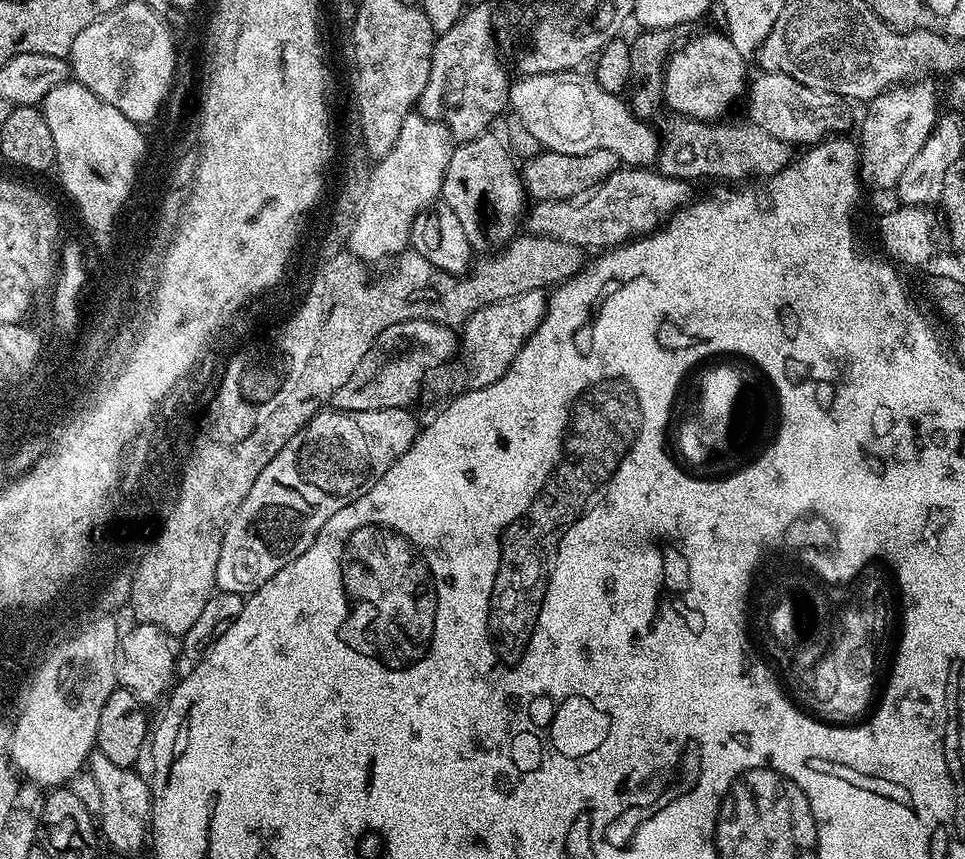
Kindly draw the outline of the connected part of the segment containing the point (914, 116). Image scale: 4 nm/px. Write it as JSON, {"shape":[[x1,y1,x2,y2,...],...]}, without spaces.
{"shape":[[928,80,897,84,867,101,868,109,858,120,858,175,867,187,895,189,907,164,922,150,922,142,926,142,938,119,936,88]]}

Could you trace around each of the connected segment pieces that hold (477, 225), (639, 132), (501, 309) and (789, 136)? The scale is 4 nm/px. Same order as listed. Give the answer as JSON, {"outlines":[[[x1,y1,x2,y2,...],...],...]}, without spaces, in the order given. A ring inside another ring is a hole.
{"outlines":[[[492,130,486,131,478,138,457,143,453,147,450,166,446,166,439,195,439,199,454,210,458,222,462,222,462,230,466,230,466,238,480,254,487,253,491,244,507,245,517,235,516,227,519,224,521,227,521,217,526,212,521,169,512,161,510,148,508,153,507,146,494,133]],[[573,70,571,72,547,72,546,74,534,74,533,76,521,75,519,77,520,81,513,83,508,90,508,104,510,108,516,111,516,116,520,119,519,127,523,131,528,132,534,137,537,145,541,149,547,150,549,152,557,152,558,154,590,154,590,150,610,150,610,154,614,154,619,158,621,165,631,166,634,168,647,168,649,166,655,165,656,163,656,153,658,151,658,132,655,127,651,128,649,121,647,119,641,118,636,115,632,110,631,103,623,95,615,96,609,92,604,92,602,86,598,86,595,75,589,74,588,76,584,73,584,70]],[[541,290,514,294,514,298,502,298,502,302,479,308,462,325,462,351,455,363,447,369,449,382,457,384,460,390,485,388,498,382,524,343,534,334,547,311,548,302]],[[760,72,759,75,756,77,756,75,751,79,751,82,749,83,749,86,746,90,746,103,748,100,748,104,746,106,748,110,748,116,747,119,756,125,756,127,765,130,768,134,771,134,774,136,774,138,780,138,782,141,786,141,788,144,793,146,811,146,816,143,821,142,823,139,827,139,830,135,837,135,837,134,844,134,847,133,849,130,848,128,851,126,853,127,854,124,854,116,852,120,852,112,848,106,849,101,840,95,834,94,832,91,826,91,826,90,818,90,816,87,810,87,806,86,804,83,798,82,797,79,790,78,789,75,782,74,781,72]]]}

